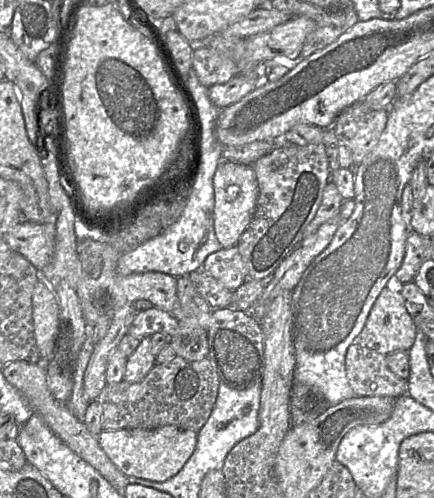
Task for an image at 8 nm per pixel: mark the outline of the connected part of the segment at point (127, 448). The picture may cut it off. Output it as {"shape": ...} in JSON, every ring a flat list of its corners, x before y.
{"shape":[[173,425,155,429,117,429,101,431,98,441,101,448,126,476,163,482,177,474,194,452,198,432,180,429]]}

